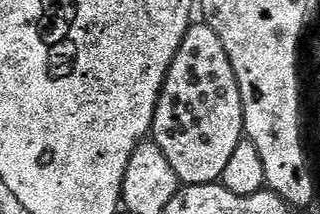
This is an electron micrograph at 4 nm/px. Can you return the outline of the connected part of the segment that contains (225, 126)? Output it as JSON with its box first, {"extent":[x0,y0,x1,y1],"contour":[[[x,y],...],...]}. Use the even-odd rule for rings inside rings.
{"extent":[150,24,245,186],"contour":[[[192,24],[165,76],[153,116],[150,137],[165,152],[165,160],[177,172],[183,186],[219,182],[237,144],[244,141],[245,116],[241,88],[233,76],[233,64],[217,40],[217,32],[205,24]]]}

